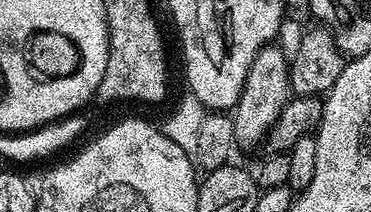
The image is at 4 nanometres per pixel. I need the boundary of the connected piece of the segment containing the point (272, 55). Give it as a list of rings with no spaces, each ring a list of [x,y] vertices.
[[[279,44],[263,45],[254,55],[254,63],[250,63],[250,71],[246,71],[246,83],[242,83],[242,95],[238,95],[236,108],[230,116],[234,123],[233,142],[237,150],[252,149],[261,144],[270,127],[282,115],[282,107],[290,100],[289,90],[289,58],[280,50]]]

